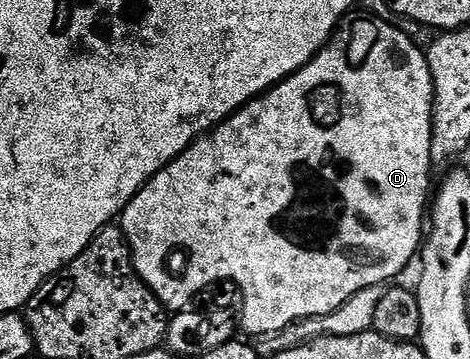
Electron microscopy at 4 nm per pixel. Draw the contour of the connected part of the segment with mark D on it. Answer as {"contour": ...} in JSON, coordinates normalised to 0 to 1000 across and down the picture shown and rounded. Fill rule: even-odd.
{"contour":[[[760,47],[736,56],[732,64],[717,72],[717,89],[709,95],[683,139],[672,148],[662,164],[662,175],[653,175],[636,198],[621,203],[609,226],[596,226],[591,237],[583,237],[579,248],[570,248],[566,259],[545,270],[530,290],[519,292],[509,312],[491,318],[489,326],[472,348],[462,348],[447,359],[443,370],[421,382],[411,401],[400,404],[362,460],[347,465],[330,490],[313,507],[287,546],[274,557],[274,574],[257,591],[253,607],[253,632],[266,649],[266,663],[274,669],[274,694],[283,702],[283,741],[287,755],[304,777],[304,788],[319,811],[323,811],[343,847],[360,866],[394,866],[404,858],[402,836],[409,827],[426,822],[434,805],[445,805],[451,794],[462,794],[468,783],[498,783],[513,802],[513,883],[509,872],[509,905],[515,919],[523,916],[532,928],[528,936],[538,944],[574,939],[594,922],[602,922],[611,911],[619,911],[630,894],[651,894],[655,883],[694,883],[698,872],[711,872],[721,855],[730,855],[730,844],[738,844],[738,833],[747,833],[747,822],[755,822],[764,811],[785,805],[791,794],[817,797],[819,783],[828,783],[834,772],[845,772],[870,735],[881,735],[883,719],[889,713],[891,696],[900,680],[900,652],[909,638],[909,574],[917,560],[917,515],[913,526],[913,479],[926,471],[921,435],[917,432],[917,398],[921,396],[921,223],[917,220],[917,187],[904,162],[906,139],[896,136],[860,92],[853,81],[843,81],[828,58],[817,58],[811,47]]]}

